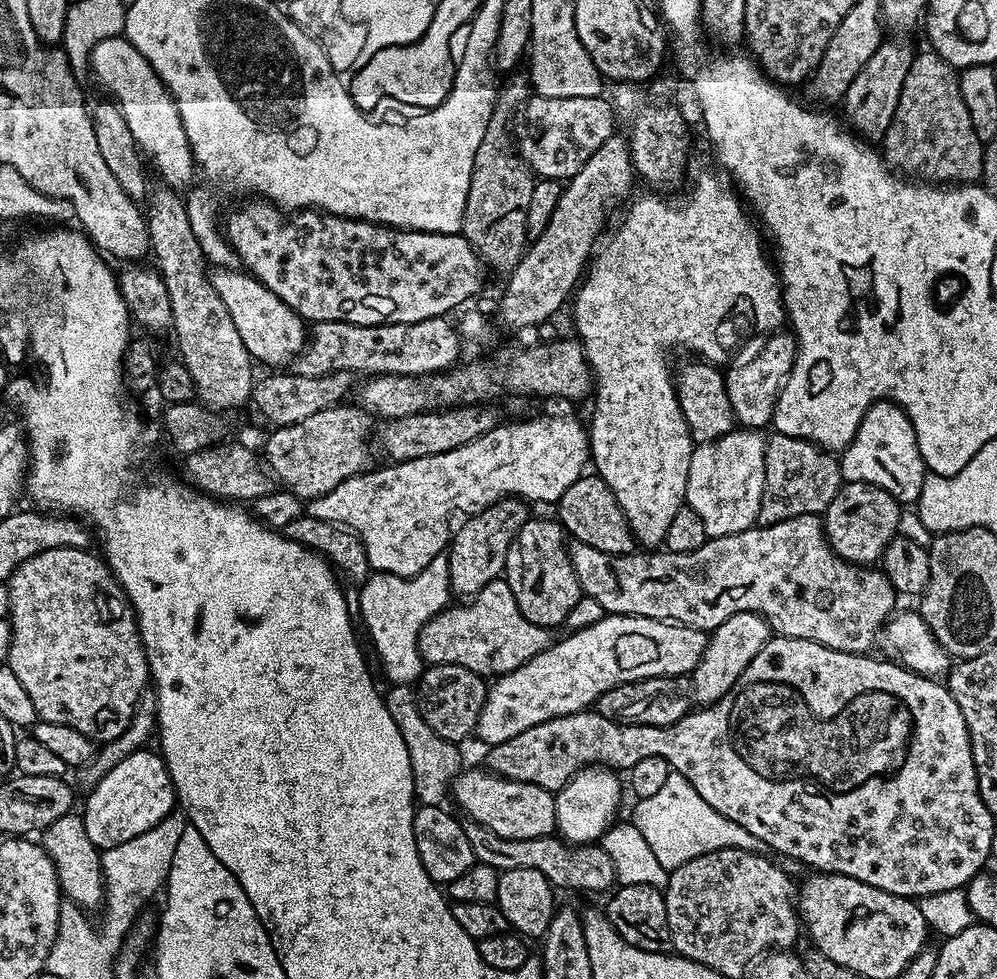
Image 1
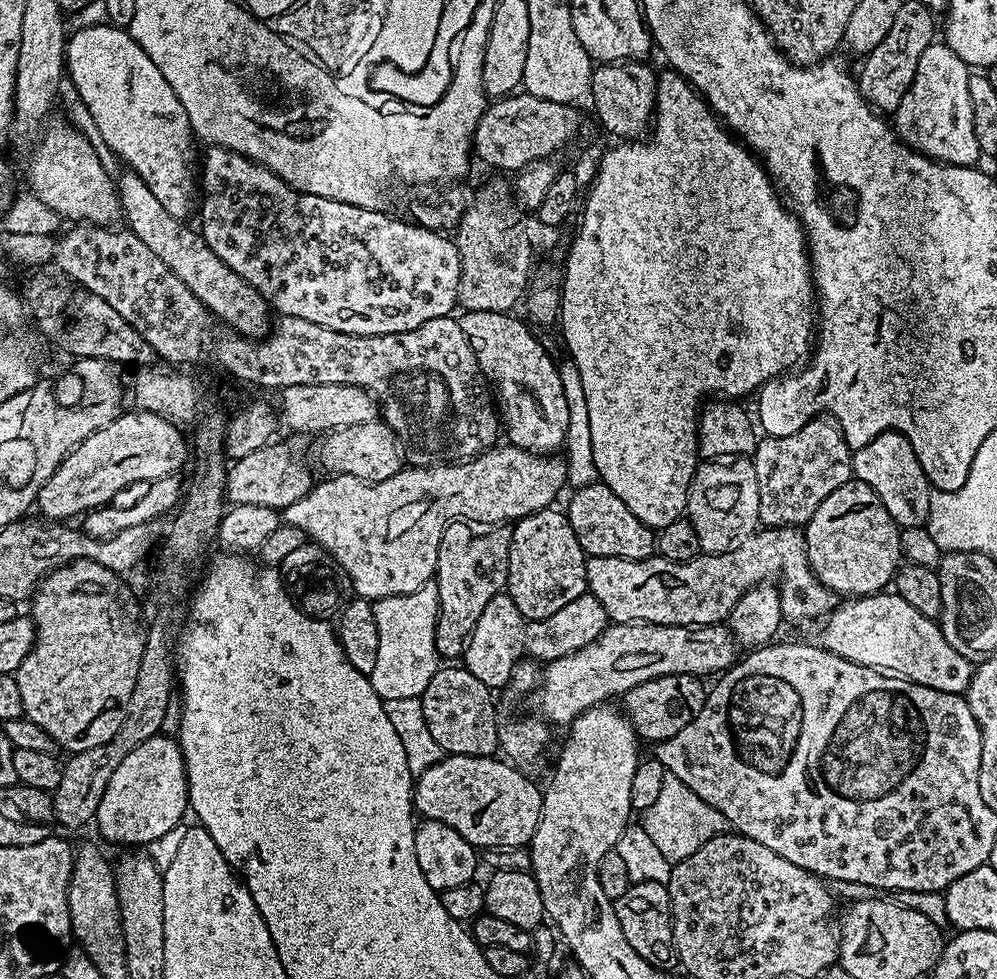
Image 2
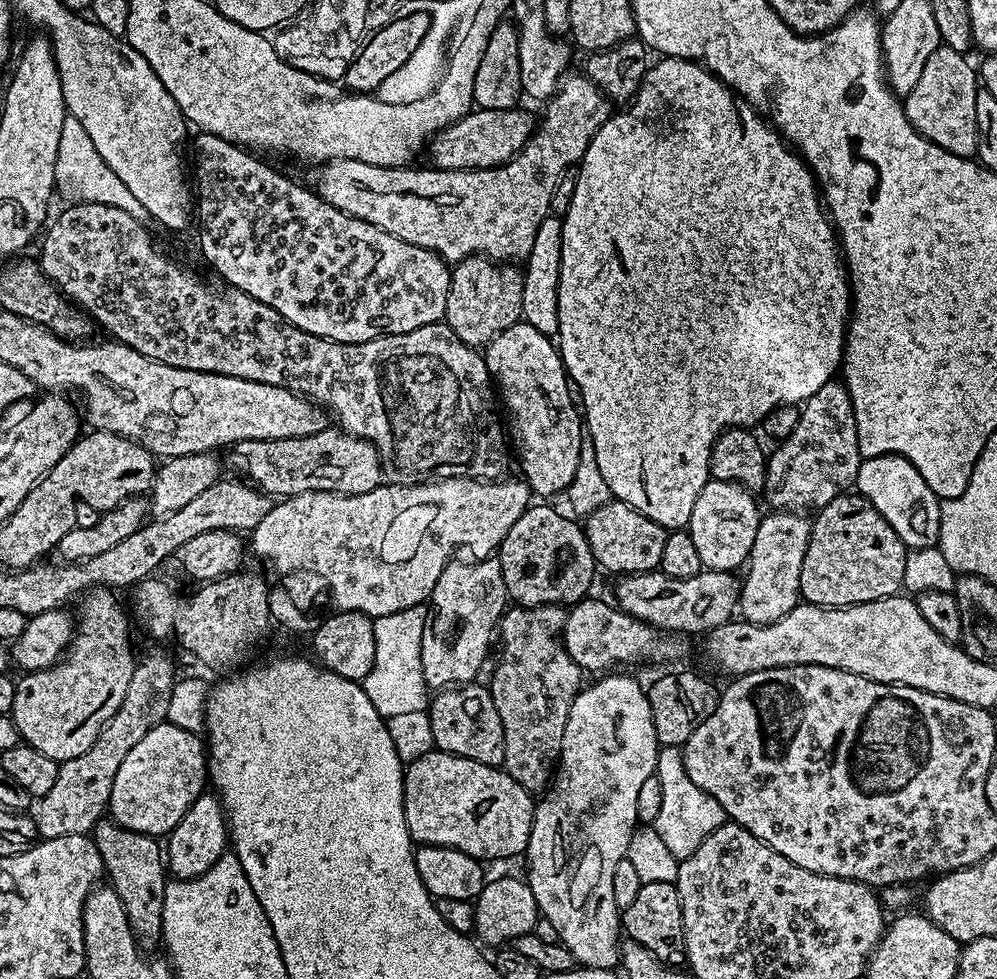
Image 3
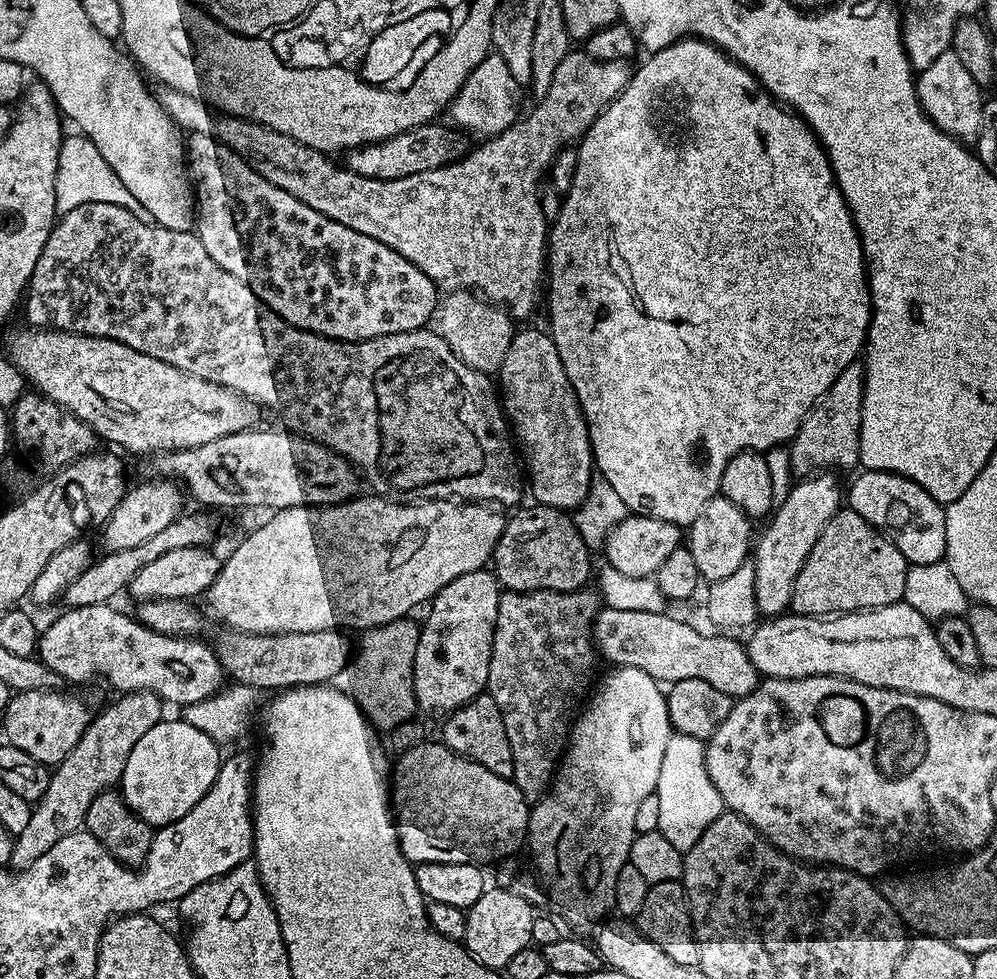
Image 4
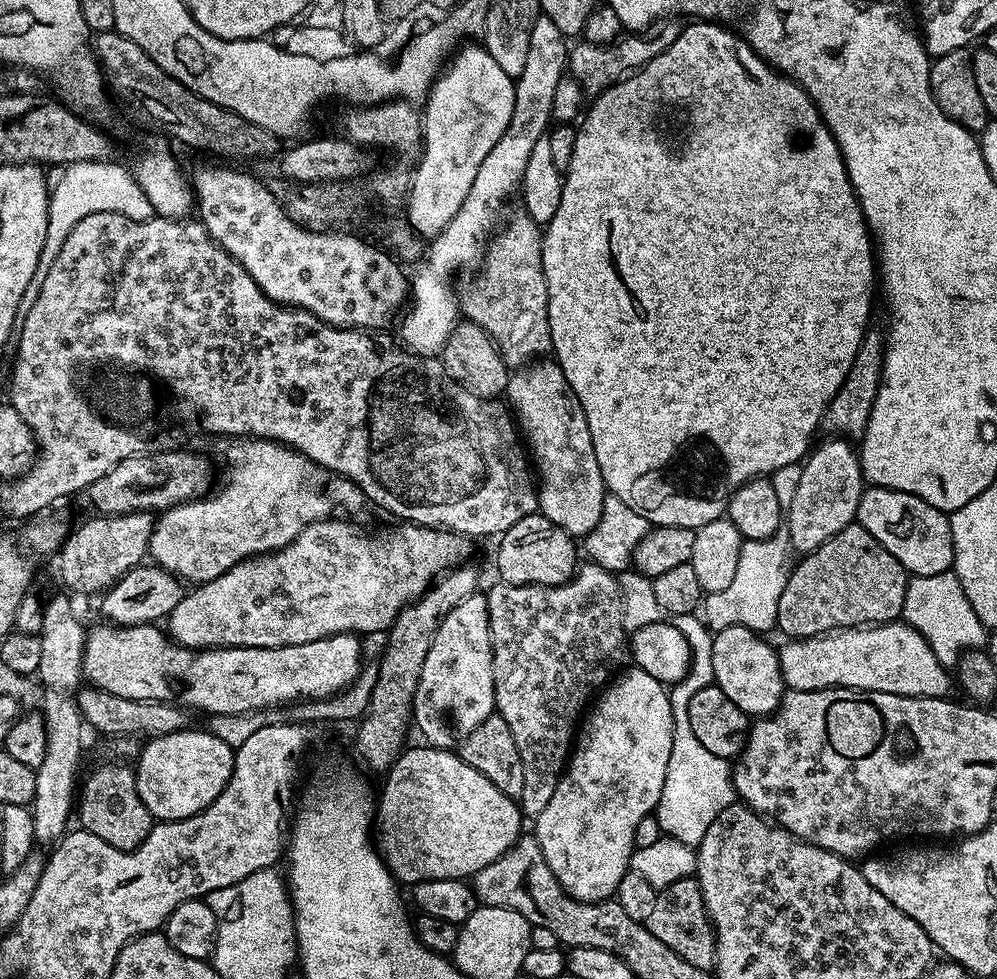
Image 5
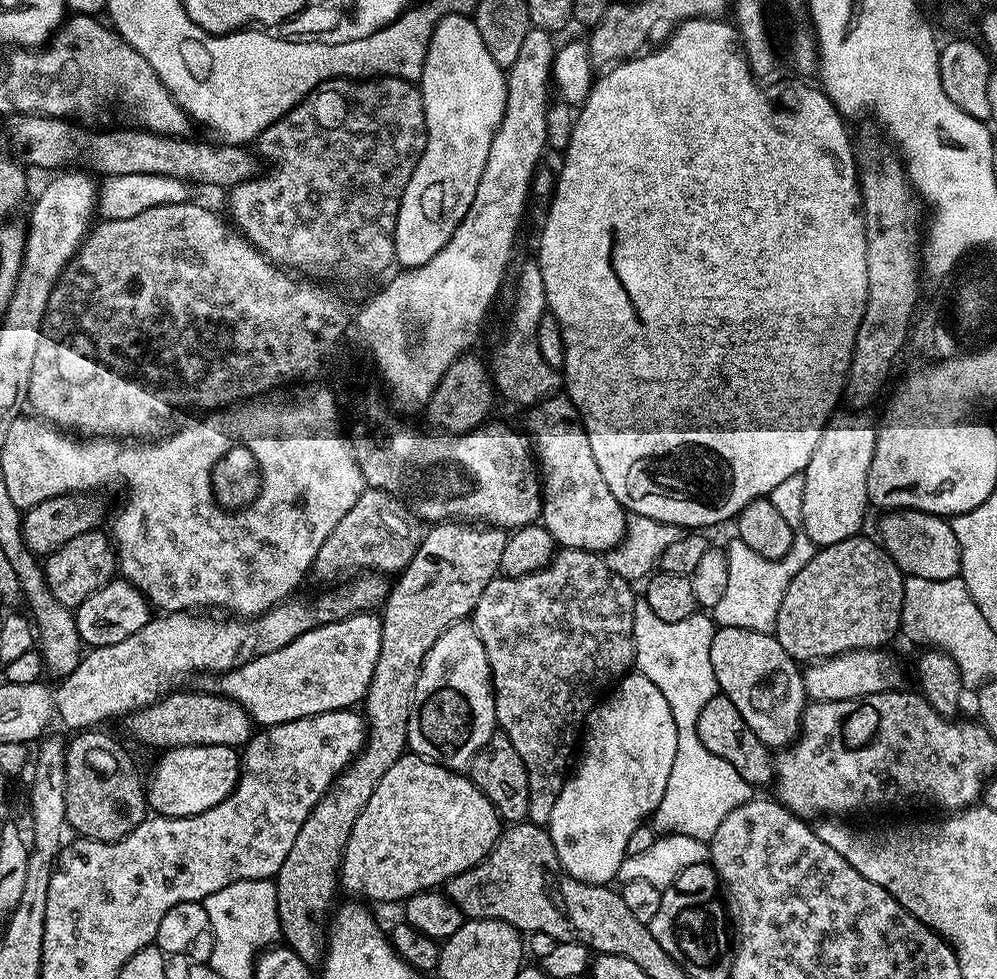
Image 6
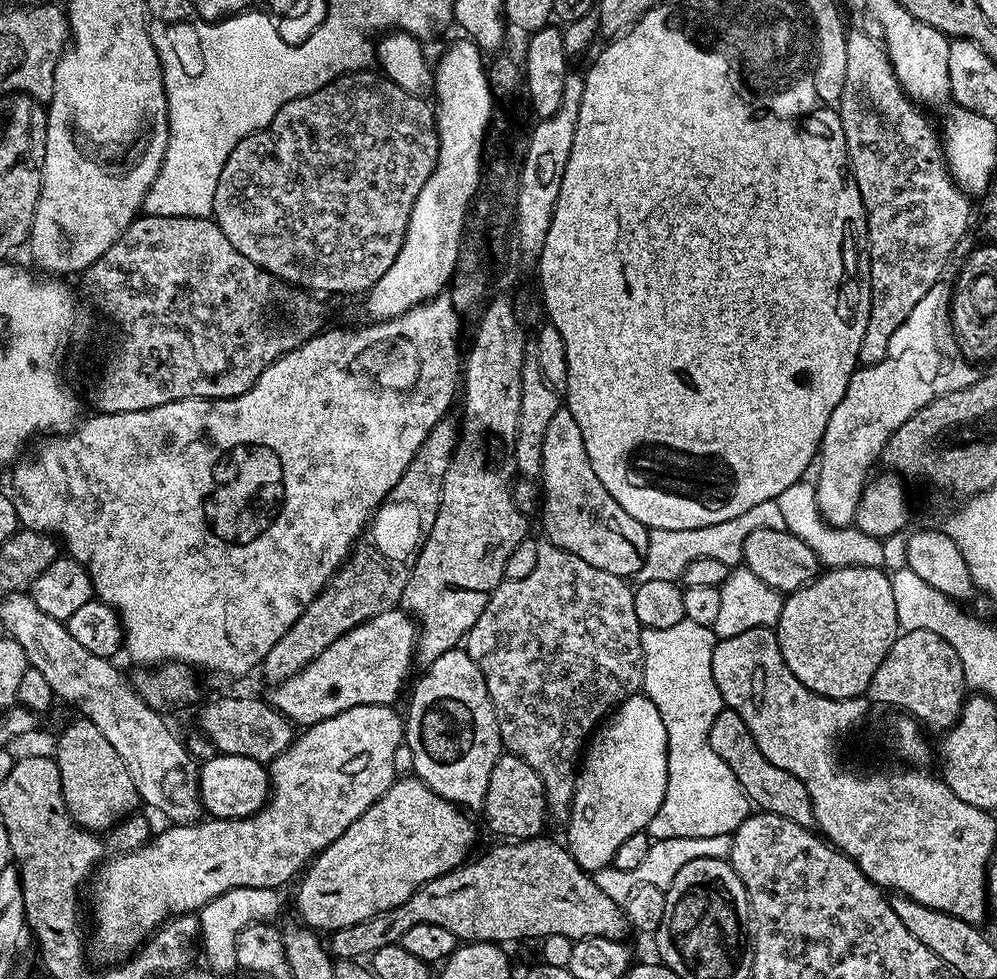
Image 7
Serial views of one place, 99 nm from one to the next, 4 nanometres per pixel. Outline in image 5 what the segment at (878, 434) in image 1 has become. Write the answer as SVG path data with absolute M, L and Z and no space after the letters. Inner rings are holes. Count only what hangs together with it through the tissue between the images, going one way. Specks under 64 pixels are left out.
M865 487L858 502L855 523L861 524L894 558L898 558L905 572L912 576L942 574L952 568L954 546L952 545L952 521L930 502L922 502L914 494L889 488Z

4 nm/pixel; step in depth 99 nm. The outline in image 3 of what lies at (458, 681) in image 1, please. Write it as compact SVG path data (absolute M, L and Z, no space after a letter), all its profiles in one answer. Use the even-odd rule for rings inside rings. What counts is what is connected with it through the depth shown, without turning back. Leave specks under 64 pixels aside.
M473 682L437 691L431 697L426 711L433 731L433 742L439 751L449 752L462 758L470 758L474 762L482 762L486 766L494 766L495 768L503 765L504 731L502 730L502 718L498 718L498 709L494 706L494 698L485 685L483 688L480 682Z

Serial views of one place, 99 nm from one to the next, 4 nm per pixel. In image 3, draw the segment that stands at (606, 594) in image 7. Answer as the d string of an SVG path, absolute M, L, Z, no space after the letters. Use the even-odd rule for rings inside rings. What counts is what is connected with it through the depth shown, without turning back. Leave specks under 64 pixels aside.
M559 604L538 606L512 606L500 617L498 625L498 652L500 665L492 672L490 691L498 718L502 718L504 731L504 771L526 791L540 794L551 785L560 763L562 734L566 734L566 718L570 718L570 706L582 687L582 669L564 649L564 618L566 612Z

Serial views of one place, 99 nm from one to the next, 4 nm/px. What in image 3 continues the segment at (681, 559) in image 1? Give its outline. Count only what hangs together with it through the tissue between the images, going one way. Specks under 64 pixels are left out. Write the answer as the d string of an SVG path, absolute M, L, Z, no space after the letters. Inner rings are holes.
M659 570L634 572L619 577L616 584L615 603L623 612L645 620L654 628L668 634L700 632L707 634L712 629L727 624L733 619L740 599L740 584L731 571L714 572L701 570L690 578L670 578Z

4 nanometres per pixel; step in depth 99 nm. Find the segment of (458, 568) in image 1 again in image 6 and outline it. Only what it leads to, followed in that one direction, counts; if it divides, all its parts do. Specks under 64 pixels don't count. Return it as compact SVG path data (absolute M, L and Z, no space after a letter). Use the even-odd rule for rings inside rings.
M471 622L452 624L438 638L438 642L434 642L420 667L408 723L408 748L425 760L435 760L443 768L464 770L490 742L497 728L492 671L486 658L486 646L482 646L482 638L478 638Z

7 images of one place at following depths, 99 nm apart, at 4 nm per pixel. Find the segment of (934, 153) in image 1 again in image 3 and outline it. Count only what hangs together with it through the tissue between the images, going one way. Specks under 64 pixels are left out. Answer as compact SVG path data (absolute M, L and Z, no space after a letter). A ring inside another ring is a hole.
M936 48L926 61L914 90L903 97L902 103L906 118L927 140L942 146L942 150L950 150L950 154L972 158L977 155L975 96L978 72L973 65L972 68L968 65L968 58L965 53L953 48Z

